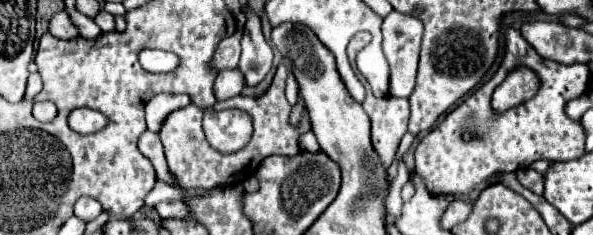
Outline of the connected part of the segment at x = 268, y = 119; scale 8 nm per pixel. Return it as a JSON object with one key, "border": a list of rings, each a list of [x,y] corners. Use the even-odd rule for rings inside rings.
{"border":[[[280,64],[273,76],[271,86],[267,92],[259,98],[253,96],[235,96],[223,102],[215,104],[215,110],[225,110],[225,108],[241,108],[253,116],[253,138],[251,142],[233,154],[219,154],[209,146],[205,140],[205,134],[201,130],[201,118],[203,118],[203,108],[197,108],[195,104],[189,104],[185,108],[179,108],[177,112],[171,112],[159,132],[159,138],[165,146],[165,158],[171,170],[171,176],[179,188],[215,188],[215,186],[237,186],[243,184],[249,176],[253,176],[255,168],[265,156],[271,154],[281,154],[281,156],[295,156],[301,152],[299,138],[311,130],[311,120],[307,114],[301,116],[301,120],[293,126],[289,122],[291,116],[291,104],[285,98],[285,80],[287,80],[289,67]]]}

